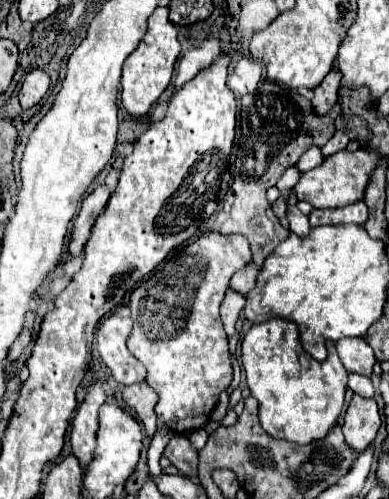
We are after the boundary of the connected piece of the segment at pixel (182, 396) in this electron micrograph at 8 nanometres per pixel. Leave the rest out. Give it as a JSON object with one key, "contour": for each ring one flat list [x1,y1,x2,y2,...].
{"contour":[[208,232,160,264,158,270,130,294,134,328,128,338,128,350,144,364,146,382,160,398,156,404,160,428,168,428,174,434,180,434,182,430,184,434,192,434,194,430,204,428,214,406,218,404,218,394,228,390,232,382,232,360,228,354,228,336,220,322,220,304,230,286,230,278,242,270,250,258,250,244,240,234,222,236]]}

